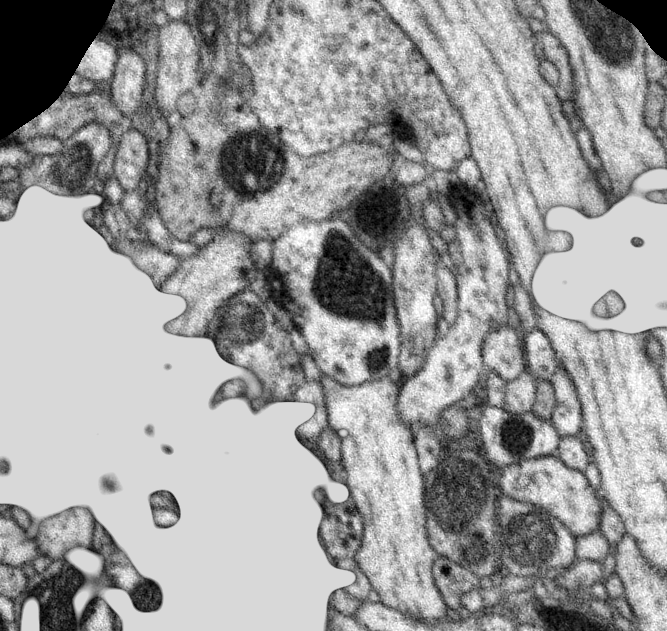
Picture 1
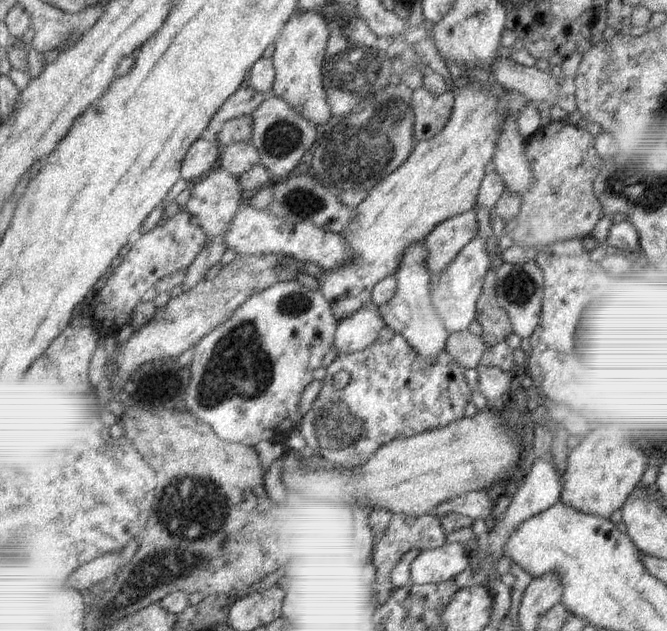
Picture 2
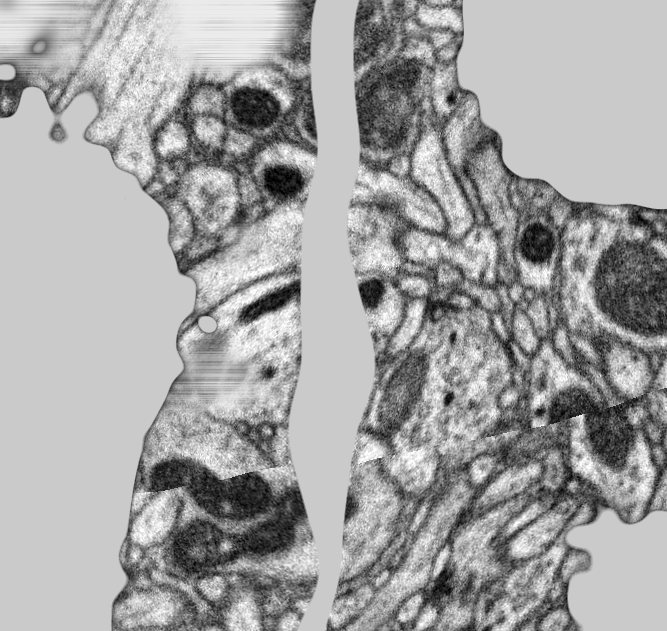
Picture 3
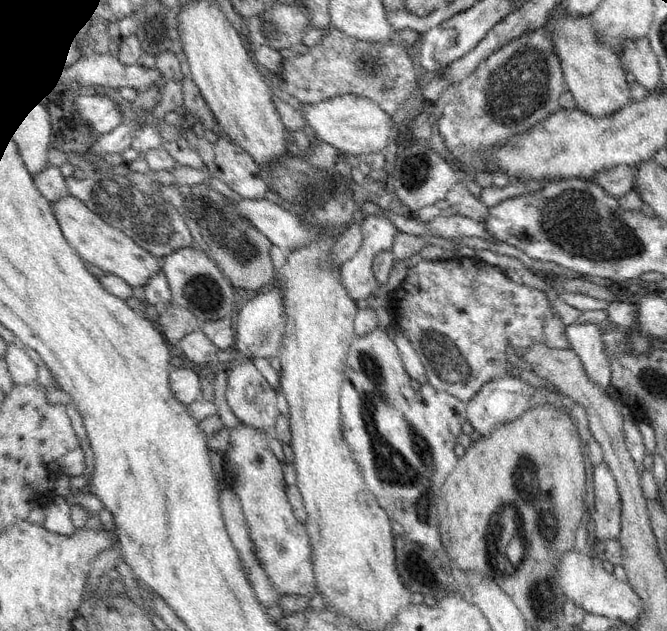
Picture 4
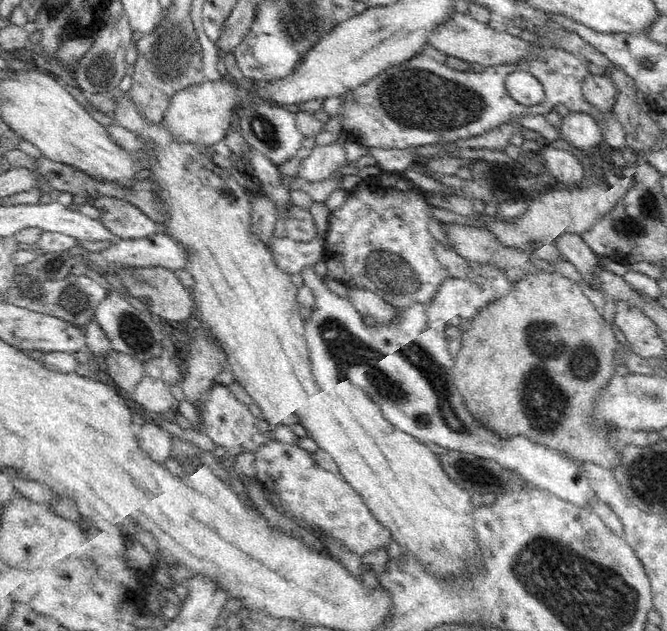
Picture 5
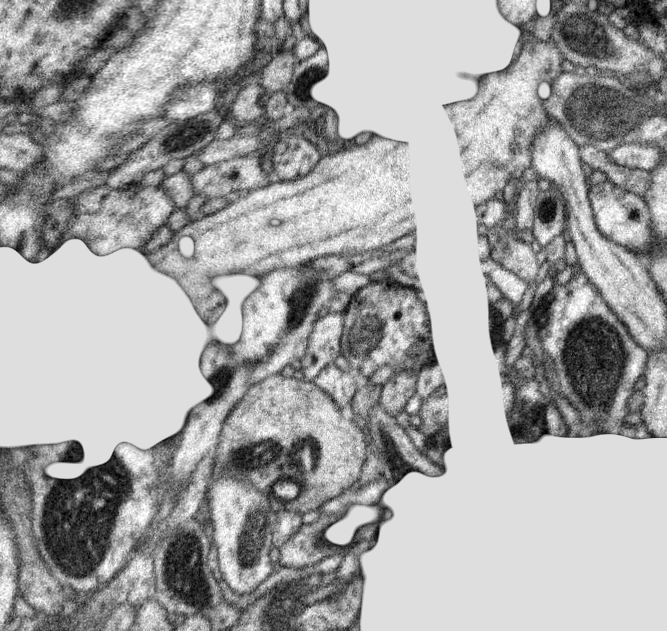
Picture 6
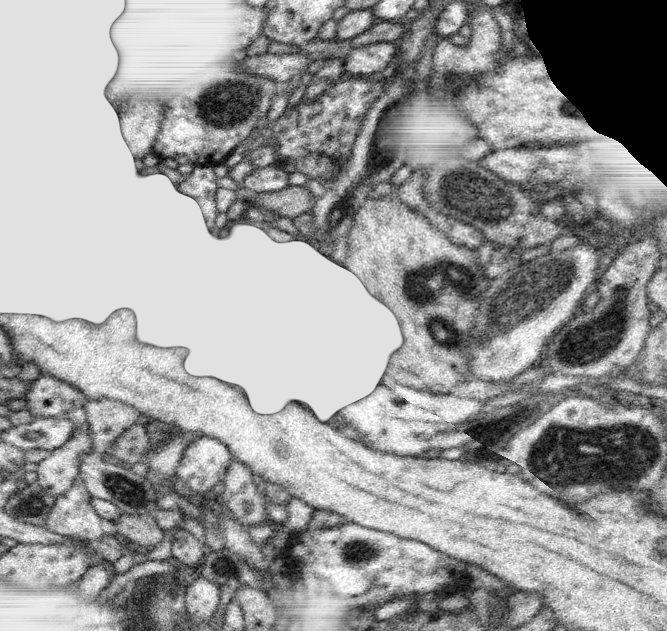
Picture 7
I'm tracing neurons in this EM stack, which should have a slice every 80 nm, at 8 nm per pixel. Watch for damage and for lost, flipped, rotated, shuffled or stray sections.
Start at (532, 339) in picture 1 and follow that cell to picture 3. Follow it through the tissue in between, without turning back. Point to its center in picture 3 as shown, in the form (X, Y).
(172, 145)

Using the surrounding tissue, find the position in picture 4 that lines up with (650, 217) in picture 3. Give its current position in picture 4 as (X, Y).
(475, 44)

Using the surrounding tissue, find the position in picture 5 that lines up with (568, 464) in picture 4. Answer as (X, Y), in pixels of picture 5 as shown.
(587, 319)

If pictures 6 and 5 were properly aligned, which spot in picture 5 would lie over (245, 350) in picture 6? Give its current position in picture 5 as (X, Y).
(429, 401)

